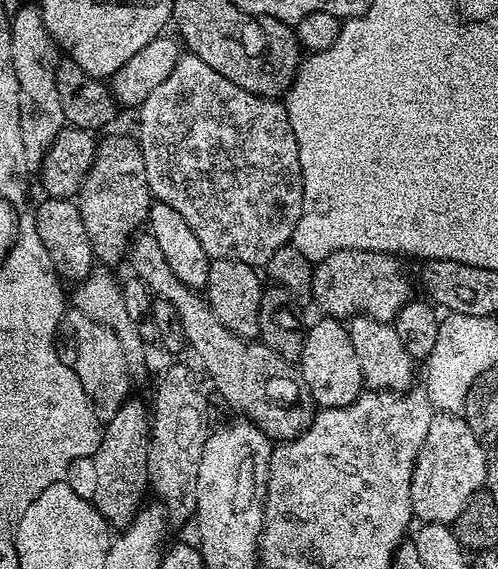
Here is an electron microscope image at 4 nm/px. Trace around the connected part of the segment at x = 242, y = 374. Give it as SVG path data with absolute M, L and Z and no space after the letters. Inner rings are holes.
M139 232L134 235L128 251L129 262L131 268L134 269L131 270L133 277L144 283L154 298L168 300L173 308L176 308L176 314L183 324L183 336L189 349L192 348L198 353L198 358L202 361L202 366L206 369L211 384L218 389L219 396L238 413L235 415L253 422L275 443L287 442L289 438L294 438L309 428L310 422L315 416L316 407L304 384L302 373L291 359L281 358L260 340L242 338L228 328L224 328L224 324L220 324L220 316L216 316L216 312L212 312L205 297L188 284L183 284L176 276L176 272L172 272L172 267L168 265L164 252L160 252L160 244L156 244L156 240L148 232Z

